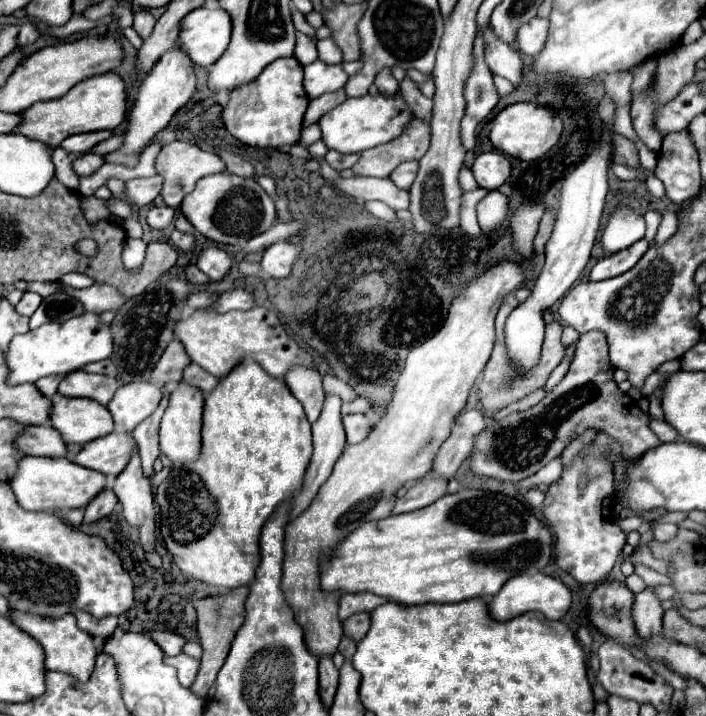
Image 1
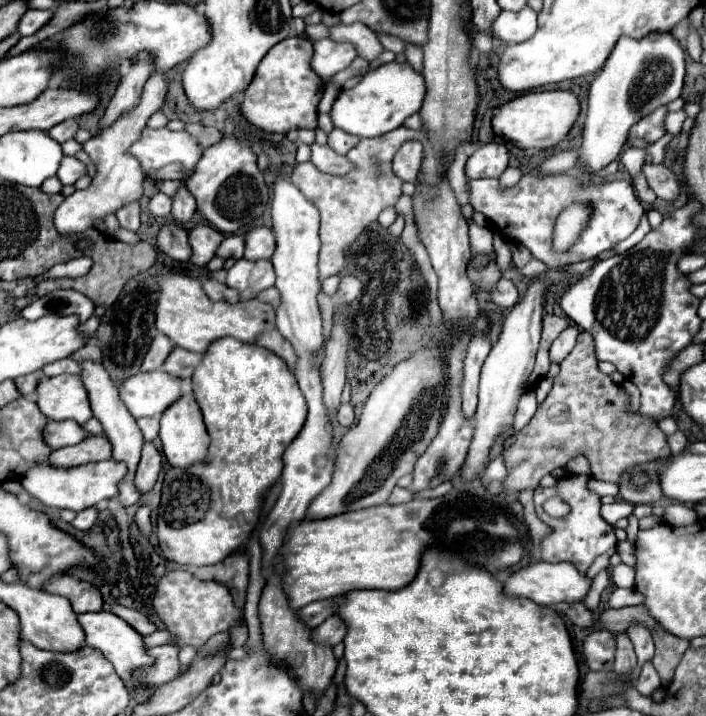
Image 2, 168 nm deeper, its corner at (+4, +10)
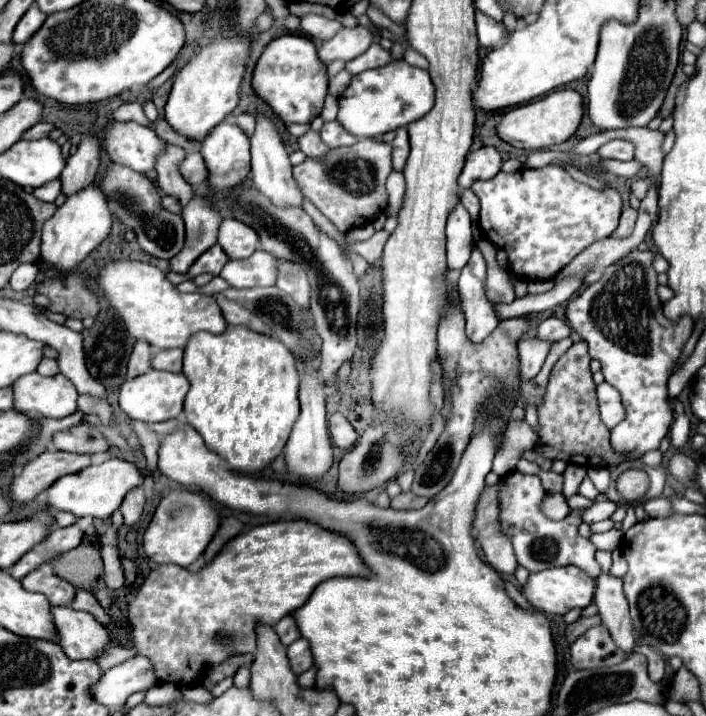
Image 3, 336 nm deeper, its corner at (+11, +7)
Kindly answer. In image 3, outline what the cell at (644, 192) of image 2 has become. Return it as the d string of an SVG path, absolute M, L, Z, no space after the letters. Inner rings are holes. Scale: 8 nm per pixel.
M634 207L624 209L624 213L622 213L622 217L620 217L620 225L618 225L614 237L628 237L628 235L632 233L632 229L634 229L636 215L638 215L638 211L636 211Z

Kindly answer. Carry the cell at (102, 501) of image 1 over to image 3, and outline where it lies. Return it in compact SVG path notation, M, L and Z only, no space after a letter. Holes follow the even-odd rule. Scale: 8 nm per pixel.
M78 523L64 527L64 529L54 529L46 541L42 541L34 549L30 549L24 557L20 557L20 561L16 565L12 565L10 575L16 579L22 579L24 575L28 575L32 569L46 563L48 559L74 549L80 541L82 541L82 531L80 531Z

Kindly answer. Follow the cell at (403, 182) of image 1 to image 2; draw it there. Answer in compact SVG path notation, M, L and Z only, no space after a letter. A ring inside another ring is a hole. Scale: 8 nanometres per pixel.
M409 140L397 150L393 158L393 170L405 182L415 182L421 170L421 160L423 160L423 144L417 140Z

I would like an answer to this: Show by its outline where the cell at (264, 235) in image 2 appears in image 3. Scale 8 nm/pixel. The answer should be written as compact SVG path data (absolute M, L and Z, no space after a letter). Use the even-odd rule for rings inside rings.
M224 219L218 233L218 243L222 249L230 255L250 255L252 251L260 249L260 239L256 235L256 229L250 225L244 225L236 219Z

